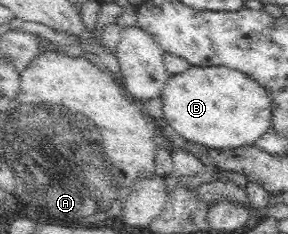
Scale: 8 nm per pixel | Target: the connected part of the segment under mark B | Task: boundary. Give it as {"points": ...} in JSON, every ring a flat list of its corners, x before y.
{"points":[[225,66,195,67,167,79,161,89,164,121,178,136,204,148,222,150,253,146,271,125,269,92,247,74]]}

